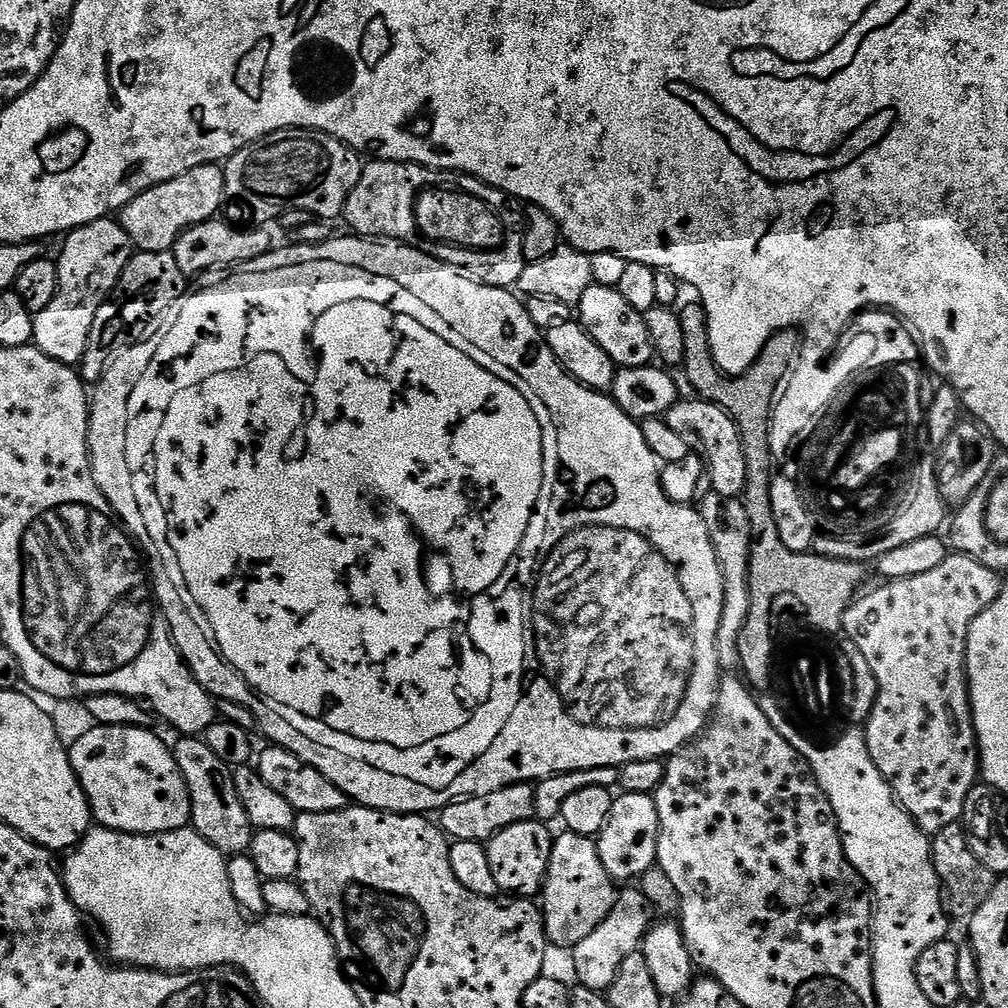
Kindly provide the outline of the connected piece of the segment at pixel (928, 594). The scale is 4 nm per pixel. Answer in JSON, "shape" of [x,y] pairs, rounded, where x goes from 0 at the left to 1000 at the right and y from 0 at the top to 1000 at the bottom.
{"shape":[[[942,550],[938,554],[938,558],[934,558],[930,563],[921,566],[920,569],[907,569],[907,573],[882,575],[874,578],[874,583],[869,583],[866,587],[859,588],[860,586],[858,586],[856,590],[845,596],[837,610],[836,630],[841,630],[840,634],[843,638],[851,641],[851,645],[855,645],[855,653],[859,653],[860,660],[863,661],[863,665],[866,666],[867,673],[870,675],[870,692],[859,715],[859,733],[863,752],[867,752],[867,760],[871,760],[871,764],[879,772],[881,779],[885,781],[889,795],[896,800],[899,808],[903,808],[906,815],[919,827],[928,827],[931,823],[949,816],[955,811],[958,792],[962,788],[962,784],[967,782],[970,777],[972,741],[968,739],[968,721],[960,688],[960,630],[966,613],[970,613],[970,609],[974,609],[974,605],[981,603],[990,593],[993,578],[993,568],[974,562],[974,558],[961,552]]]}

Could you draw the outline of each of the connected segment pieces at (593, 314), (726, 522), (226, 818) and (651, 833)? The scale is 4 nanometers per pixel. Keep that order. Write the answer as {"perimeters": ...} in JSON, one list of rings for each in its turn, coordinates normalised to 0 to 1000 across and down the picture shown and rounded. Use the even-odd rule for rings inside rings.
{"perimeters":[[[[586,282],[581,292],[577,292],[577,300],[573,303],[573,319],[581,327],[581,331],[585,331],[585,335],[589,335],[589,339],[593,339],[593,343],[597,343],[601,351],[605,351],[612,366],[632,365],[648,360],[649,350],[639,311],[629,308],[629,304],[625,304],[625,300],[617,296],[612,286]]],[[[706,488],[693,497],[692,507],[700,518],[700,530],[708,542],[712,562],[718,574],[718,596],[716,597],[716,617],[712,617],[712,657],[715,664],[733,664],[732,633],[736,633],[736,621],[744,609],[744,550],[746,549],[746,531],[744,514],[740,514],[740,502],[734,494],[716,494]]],[[[185,730],[176,735],[171,742],[171,751],[175,753],[190,793],[189,820],[200,831],[204,831],[208,839],[222,846],[223,850],[243,848],[249,842],[252,822],[248,812],[244,812],[240,796],[234,791],[234,781],[230,775],[231,763],[208,744],[201,732]]],[[[620,786],[612,789],[607,795],[605,812],[601,812],[601,819],[597,819],[594,829],[590,830],[593,851],[597,851],[597,859],[601,859],[601,867],[608,874],[634,874],[641,863],[652,860],[653,847],[653,800],[644,788],[625,788]]]]}

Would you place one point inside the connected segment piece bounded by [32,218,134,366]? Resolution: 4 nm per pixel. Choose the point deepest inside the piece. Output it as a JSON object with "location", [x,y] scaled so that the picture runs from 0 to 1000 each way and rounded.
{"location":[90,258]}

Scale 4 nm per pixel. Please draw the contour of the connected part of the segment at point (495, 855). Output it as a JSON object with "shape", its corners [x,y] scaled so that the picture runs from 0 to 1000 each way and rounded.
{"shape":[[[531,812],[522,815],[510,815],[510,819],[502,819],[488,832],[483,834],[486,864],[490,867],[490,875],[497,886],[508,891],[532,891],[537,888],[540,872],[546,859],[546,847],[550,825],[543,816]]]}

